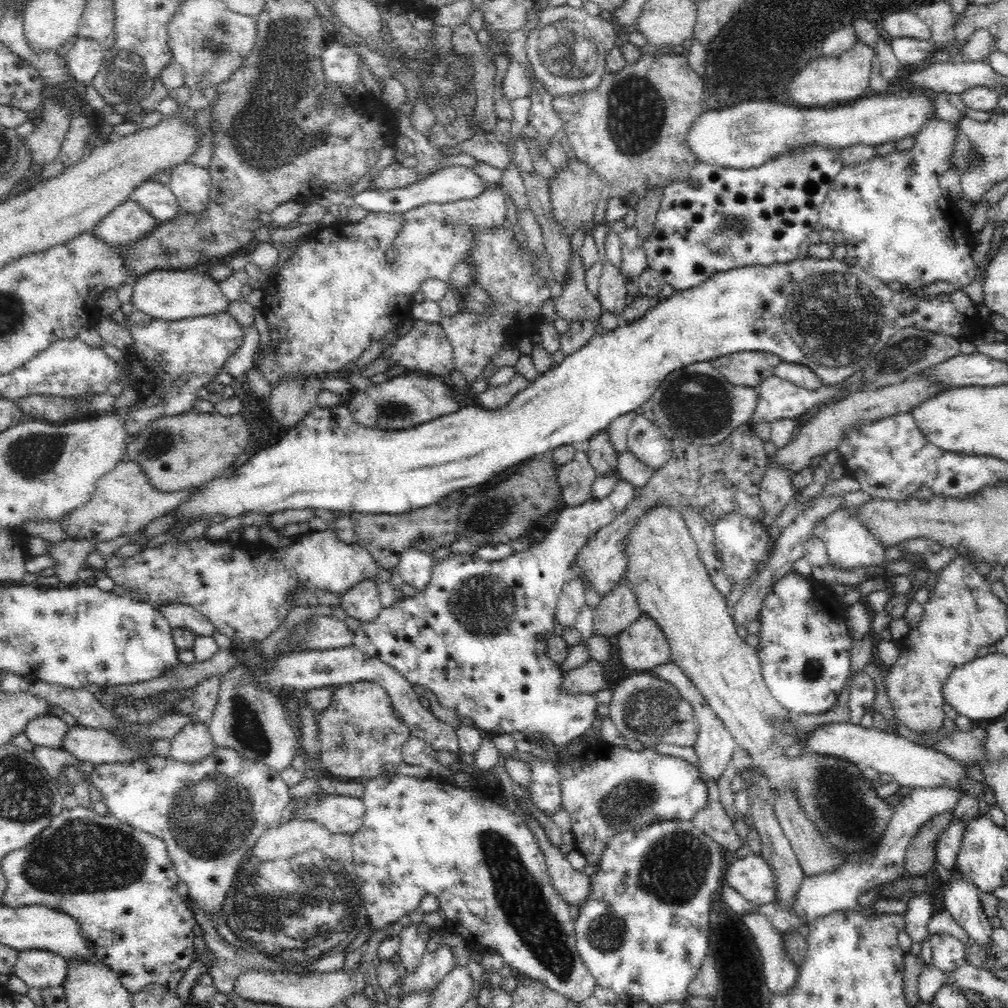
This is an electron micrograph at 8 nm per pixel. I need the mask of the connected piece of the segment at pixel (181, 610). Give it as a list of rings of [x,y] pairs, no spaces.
[[[162,604],[157,608],[166,618],[172,629],[188,628],[198,636],[213,638],[216,627],[210,623],[200,612],[186,604]]]

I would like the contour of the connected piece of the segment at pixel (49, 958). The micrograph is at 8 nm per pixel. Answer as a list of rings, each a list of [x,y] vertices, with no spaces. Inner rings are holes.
[[[34,949],[19,951],[10,974],[15,974],[31,988],[60,986],[67,975],[67,959],[50,951]]]

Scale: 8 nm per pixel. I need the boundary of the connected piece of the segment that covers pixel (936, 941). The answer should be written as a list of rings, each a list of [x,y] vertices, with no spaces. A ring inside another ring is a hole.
[[[946,933],[929,934],[932,960],[938,970],[954,972],[967,962],[966,946],[954,936]]]

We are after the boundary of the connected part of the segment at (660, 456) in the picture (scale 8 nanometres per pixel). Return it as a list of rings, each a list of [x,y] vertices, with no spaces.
[[[644,414],[637,415],[627,430],[627,450],[655,471],[672,456],[671,440],[666,439],[660,426]]]

